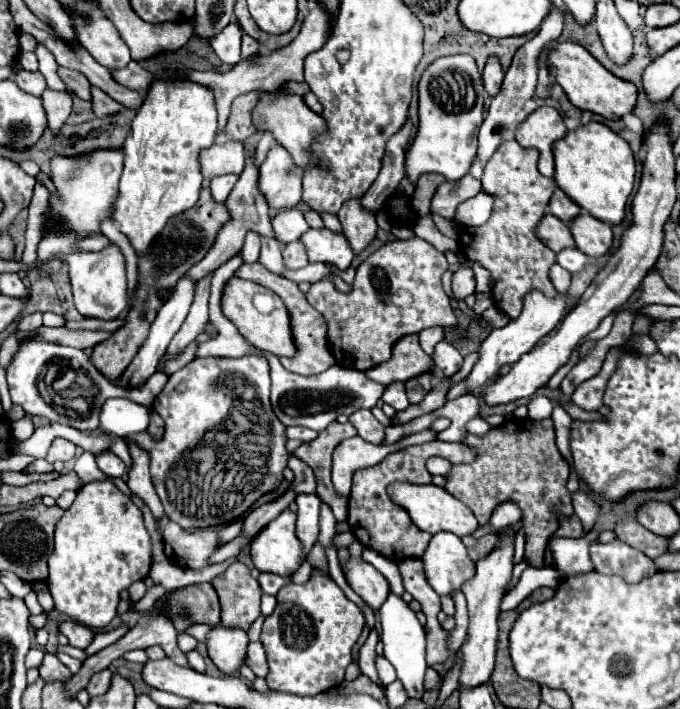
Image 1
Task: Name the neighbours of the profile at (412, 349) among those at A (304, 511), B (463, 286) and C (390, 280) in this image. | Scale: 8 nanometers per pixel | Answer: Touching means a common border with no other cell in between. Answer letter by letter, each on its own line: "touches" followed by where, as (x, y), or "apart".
A: apart
B: apart
C: touches (391, 350)

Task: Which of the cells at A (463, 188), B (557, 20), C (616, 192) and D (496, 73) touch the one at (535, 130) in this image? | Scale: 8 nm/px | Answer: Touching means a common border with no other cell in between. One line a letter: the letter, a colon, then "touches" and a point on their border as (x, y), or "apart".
A: apart
B: touches (522, 121)
C: touches (553, 153)
D: apart

